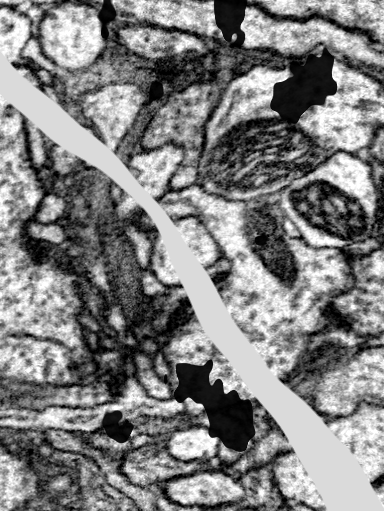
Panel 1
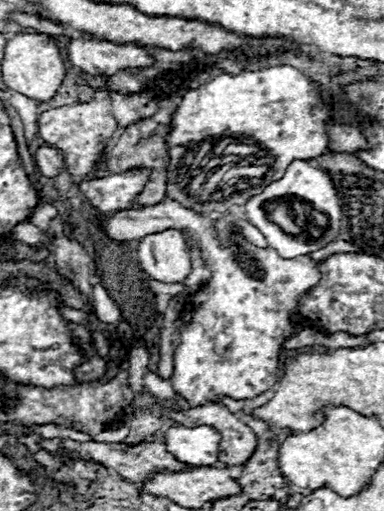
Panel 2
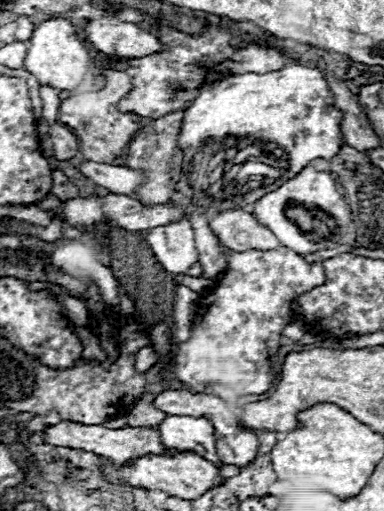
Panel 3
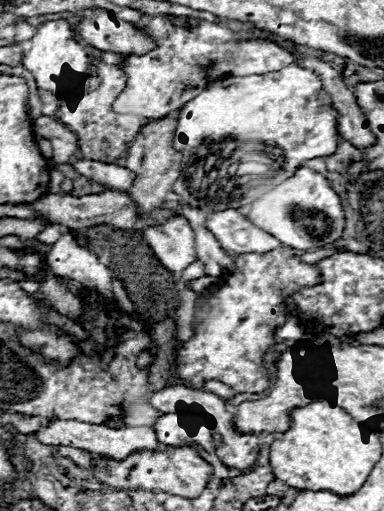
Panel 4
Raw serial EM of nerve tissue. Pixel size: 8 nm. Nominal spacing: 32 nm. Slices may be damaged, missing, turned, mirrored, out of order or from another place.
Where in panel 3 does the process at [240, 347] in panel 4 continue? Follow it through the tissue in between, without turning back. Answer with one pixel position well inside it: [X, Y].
[240, 323]

